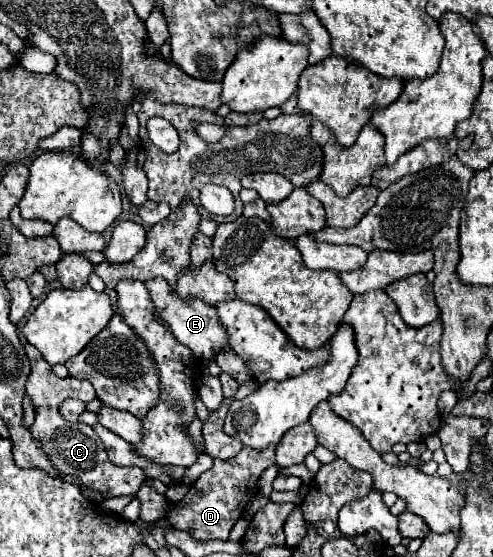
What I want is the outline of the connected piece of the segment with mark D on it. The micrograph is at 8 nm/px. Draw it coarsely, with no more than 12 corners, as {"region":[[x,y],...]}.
{"region":[[275,448],[213,460],[165,520],[227,540]]}

